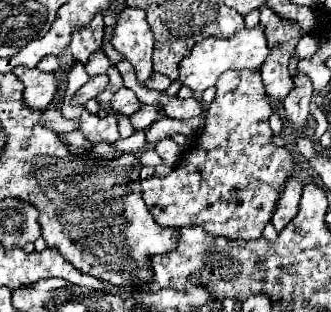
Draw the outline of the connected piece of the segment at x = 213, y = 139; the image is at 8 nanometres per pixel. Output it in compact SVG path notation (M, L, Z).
M227 71L217 81L217 95L207 107L205 127L193 137L189 147L183 150L179 163L167 177L141 179L143 201L161 227L203 227L211 235L229 239L259 239L265 225L271 221L271 213L281 197L281 191L295 171L289 149L275 147L271 143L273 131L269 127L269 115L273 107L265 93L259 71Z

